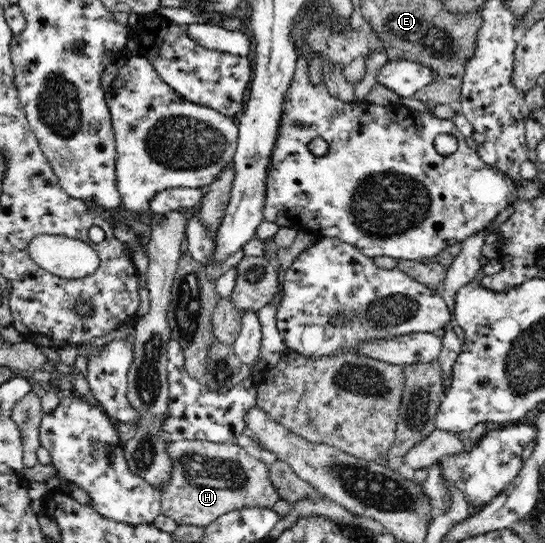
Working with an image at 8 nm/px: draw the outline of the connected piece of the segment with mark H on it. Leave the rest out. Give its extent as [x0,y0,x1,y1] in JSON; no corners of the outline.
[161,439,282,527]

